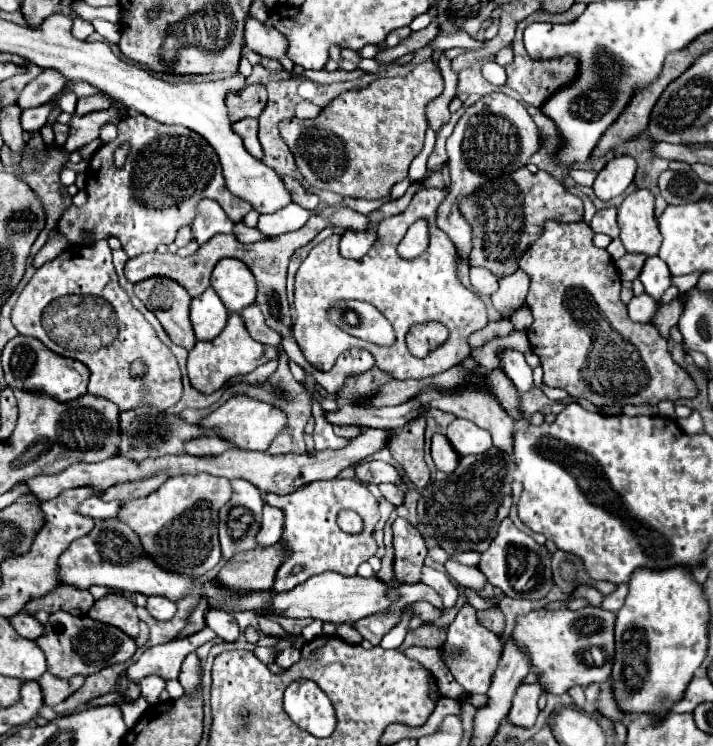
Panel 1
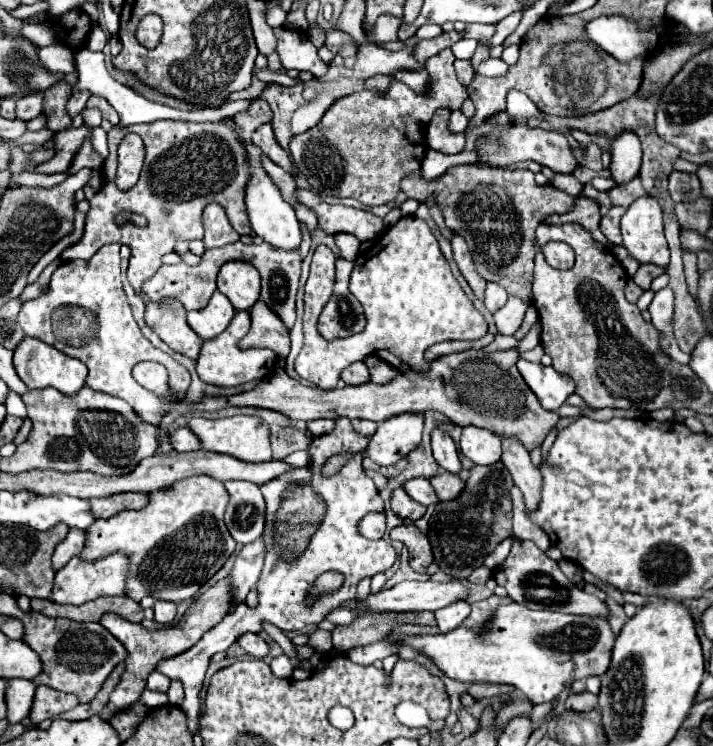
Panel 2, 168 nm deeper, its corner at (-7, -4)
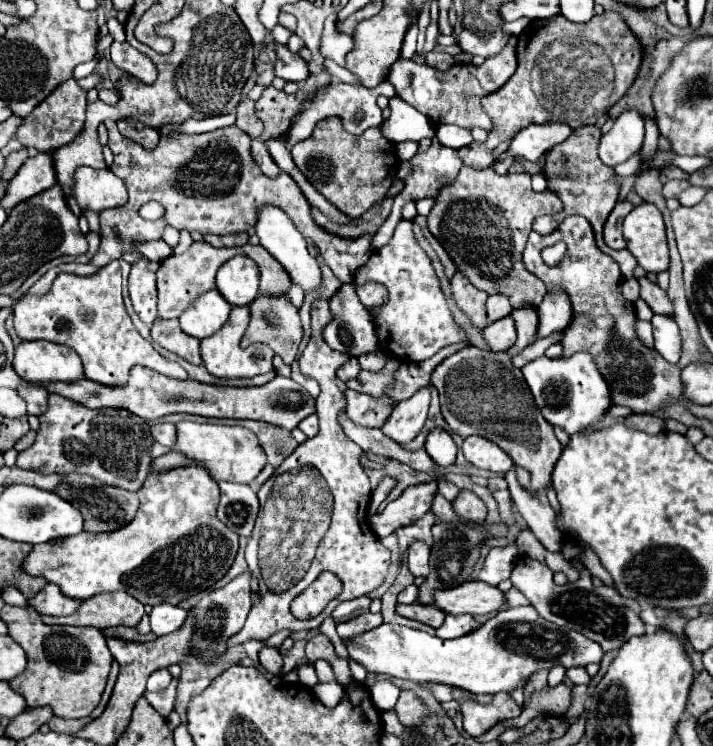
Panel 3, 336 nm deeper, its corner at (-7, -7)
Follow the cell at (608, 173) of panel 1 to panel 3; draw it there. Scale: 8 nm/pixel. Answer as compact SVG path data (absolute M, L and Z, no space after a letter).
M623 111L613 127L601 137L599 143L599 159L615 167L623 161L627 161L635 151L639 151L643 145L643 117L637 111Z

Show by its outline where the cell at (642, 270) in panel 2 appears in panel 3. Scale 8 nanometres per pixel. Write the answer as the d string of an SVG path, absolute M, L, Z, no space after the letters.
M641 277L639 283L641 283L641 295L639 297L653 309L653 313L657 313L657 315L673 315L671 301L669 301L667 293L657 283L651 283L647 277Z

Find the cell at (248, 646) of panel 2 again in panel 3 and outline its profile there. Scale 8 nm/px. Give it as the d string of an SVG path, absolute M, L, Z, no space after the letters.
M265 647L259 653L259 663L271 673L281 677L281 669L283 669L283 657L279 655L279 651L275 651L275 647Z

